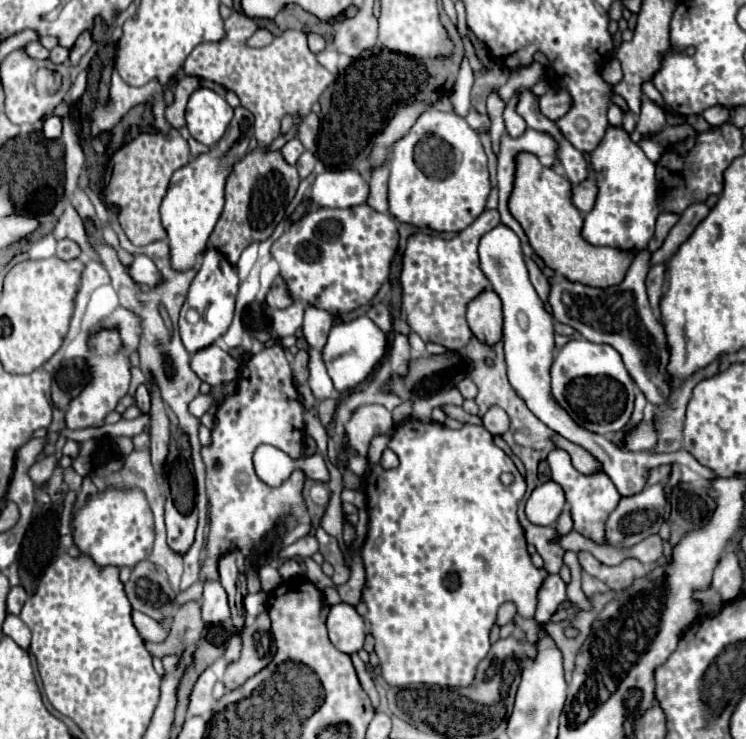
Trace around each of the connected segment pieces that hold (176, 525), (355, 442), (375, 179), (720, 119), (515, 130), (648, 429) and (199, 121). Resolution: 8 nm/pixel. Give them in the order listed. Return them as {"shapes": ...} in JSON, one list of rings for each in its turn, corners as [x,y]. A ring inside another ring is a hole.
{"shapes":[[[[166,513],[166,529],[168,529],[168,545],[178,555],[188,553],[194,543],[194,531],[198,523],[198,513]]],[[[380,404],[363,405],[358,407],[350,421],[346,421],[344,429],[346,429],[346,435],[348,435],[348,441],[350,441],[350,447],[356,449],[362,457],[366,455],[368,451],[368,445],[370,445],[370,439],[380,433],[380,431],[386,431],[385,434],[393,427],[392,413]],[[376,419],[383,424],[383,428],[378,427]]],[[[380,167],[380,169],[374,169],[368,179],[370,193],[366,203],[378,213],[388,213],[388,175],[390,175],[388,167]]],[[[710,107],[702,113],[702,117],[710,123],[710,125],[722,125],[728,121],[728,109],[726,107]]],[[[514,93],[512,99],[508,101],[506,105],[506,111],[504,111],[504,121],[506,121],[506,131],[512,135],[512,137],[518,137],[524,133],[526,129],[526,123],[524,119],[516,113],[516,99],[520,99],[520,93]]],[[[640,423],[638,429],[630,431],[626,437],[626,449],[632,451],[648,451],[656,445],[656,431],[648,423]]],[[[208,87],[196,89],[186,105],[190,135],[208,147],[216,145],[232,121],[232,113],[232,107],[216,91]]]]}

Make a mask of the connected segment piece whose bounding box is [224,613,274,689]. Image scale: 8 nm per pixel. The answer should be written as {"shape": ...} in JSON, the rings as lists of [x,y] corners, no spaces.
{"shape":[[[268,613],[256,617],[256,621],[244,629],[242,633],[242,655],[238,661],[230,663],[224,673],[224,685],[228,689],[236,689],[246,683],[252,675],[262,671],[272,661],[270,647],[274,645],[270,633]]]}

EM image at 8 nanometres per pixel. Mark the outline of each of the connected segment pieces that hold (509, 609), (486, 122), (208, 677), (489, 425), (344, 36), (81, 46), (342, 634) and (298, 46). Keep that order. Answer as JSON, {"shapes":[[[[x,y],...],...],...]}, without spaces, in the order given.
{"shapes":[[[[504,603],[504,605],[498,609],[496,625],[498,625],[498,627],[502,627],[502,625],[510,623],[514,617],[516,617],[516,605],[514,605],[514,603]]],[[[470,109],[466,121],[468,121],[468,125],[470,125],[474,131],[490,129],[490,119],[488,119],[488,115],[478,115],[474,109]]],[[[206,669],[206,671],[198,677],[198,681],[196,681],[196,685],[194,685],[192,693],[190,693],[188,715],[202,715],[202,713],[206,713],[206,711],[210,709],[214,683],[216,683],[216,675],[212,673],[212,669]]],[[[490,407],[488,413],[482,417],[486,431],[490,431],[492,435],[504,435],[504,431],[508,431],[510,427],[510,419],[506,415],[504,409],[500,407]]],[[[366,3],[358,9],[358,13],[350,19],[338,21],[336,35],[334,35],[334,47],[340,53],[346,53],[350,57],[358,57],[364,49],[370,49],[376,45],[376,17],[372,15],[372,3]]],[[[88,29],[88,31],[84,31],[84,35],[78,37],[78,41],[74,43],[72,53],[70,53],[70,63],[76,65],[76,63],[80,61],[80,57],[90,49],[90,45],[92,45],[92,31]]],[[[348,603],[332,605],[326,623],[328,623],[328,637],[338,651],[352,655],[362,649],[366,625],[352,605]]],[[[234,11],[226,21],[224,21],[224,29],[226,29],[226,39],[220,43],[200,43],[186,59],[184,63],[184,71],[188,75],[198,75],[202,79],[210,79],[216,81],[220,85],[224,85],[228,91],[234,91],[242,105],[254,115],[254,135],[258,139],[260,145],[270,145],[278,135],[280,135],[280,119],[290,113],[296,115],[300,113],[302,117],[310,113],[312,105],[318,101],[318,97],[322,95],[322,91],[334,83],[334,75],[324,69],[318,61],[316,55],[308,49],[306,45],[306,35],[302,31],[284,31],[284,35],[276,37],[270,45],[262,47],[262,49],[250,49],[246,47],[246,39],[256,31],[256,23],[246,17],[240,11]]]]}

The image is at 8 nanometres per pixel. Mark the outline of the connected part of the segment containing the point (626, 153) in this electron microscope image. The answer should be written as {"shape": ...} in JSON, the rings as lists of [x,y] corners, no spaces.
{"shape":[[[608,125],[604,139],[590,153],[590,165],[592,165],[592,175],[596,179],[598,195],[596,195],[596,203],[594,203],[592,211],[584,215],[582,237],[590,245],[614,247],[614,249],[620,249],[626,253],[638,253],[638,251],[646,249],[650,239],[654,237],[656,217],[660,215],[660,205],[656,203],[656,199],[658,199],[656,165],[646,157],[646,153],[640,149],[640,145],[630,139],[630,135],[624,131],[624,127],[612,127],[612,125]]]}

